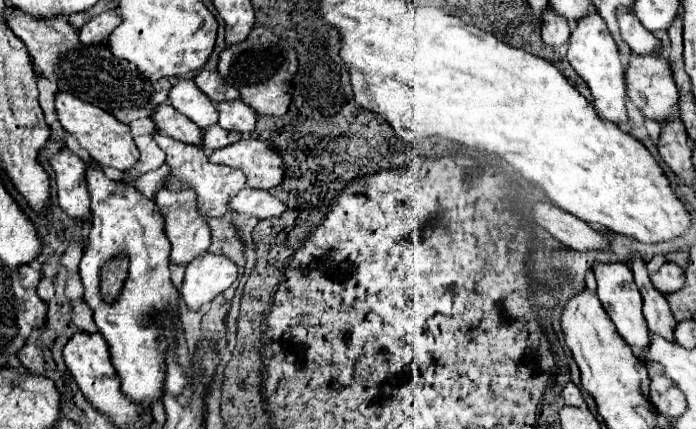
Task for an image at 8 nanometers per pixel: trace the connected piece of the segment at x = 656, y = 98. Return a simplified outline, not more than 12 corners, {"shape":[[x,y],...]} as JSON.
{"shape":[[632,56],[628,96],[658,124],[680,118],[666,60]]}

